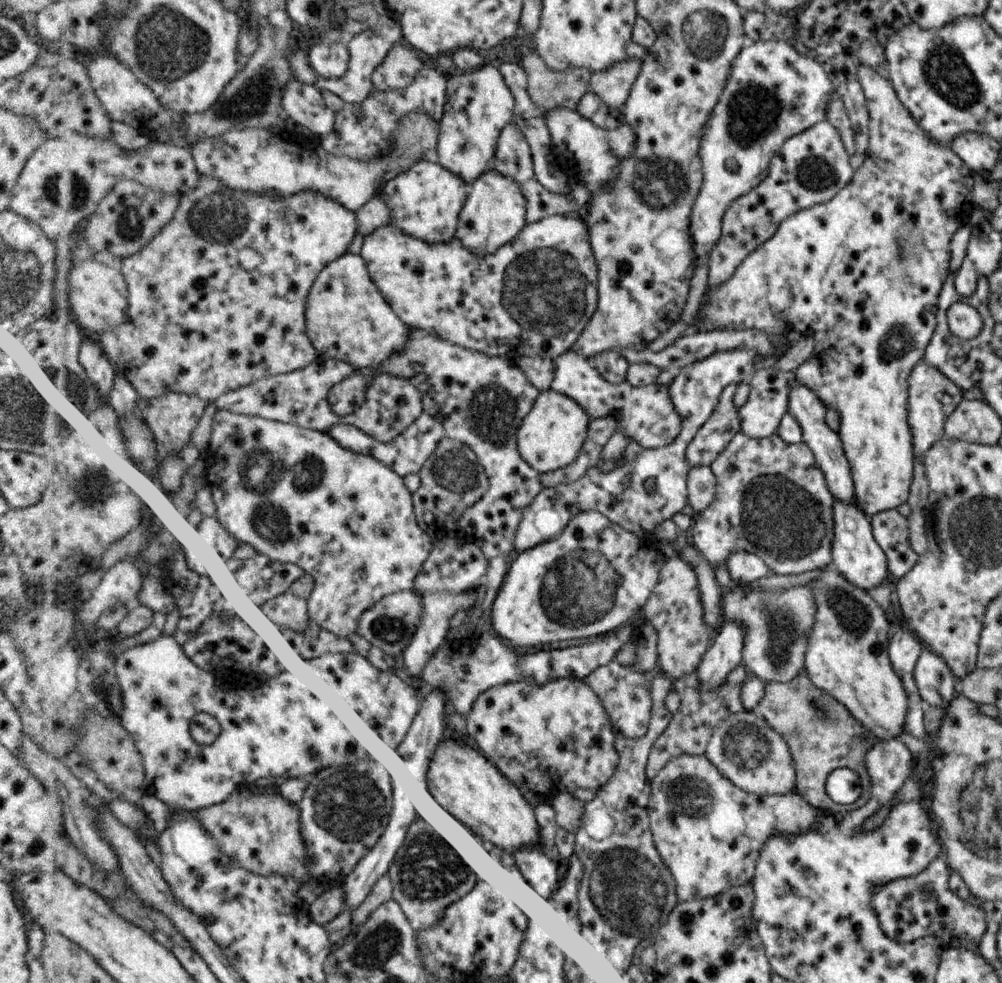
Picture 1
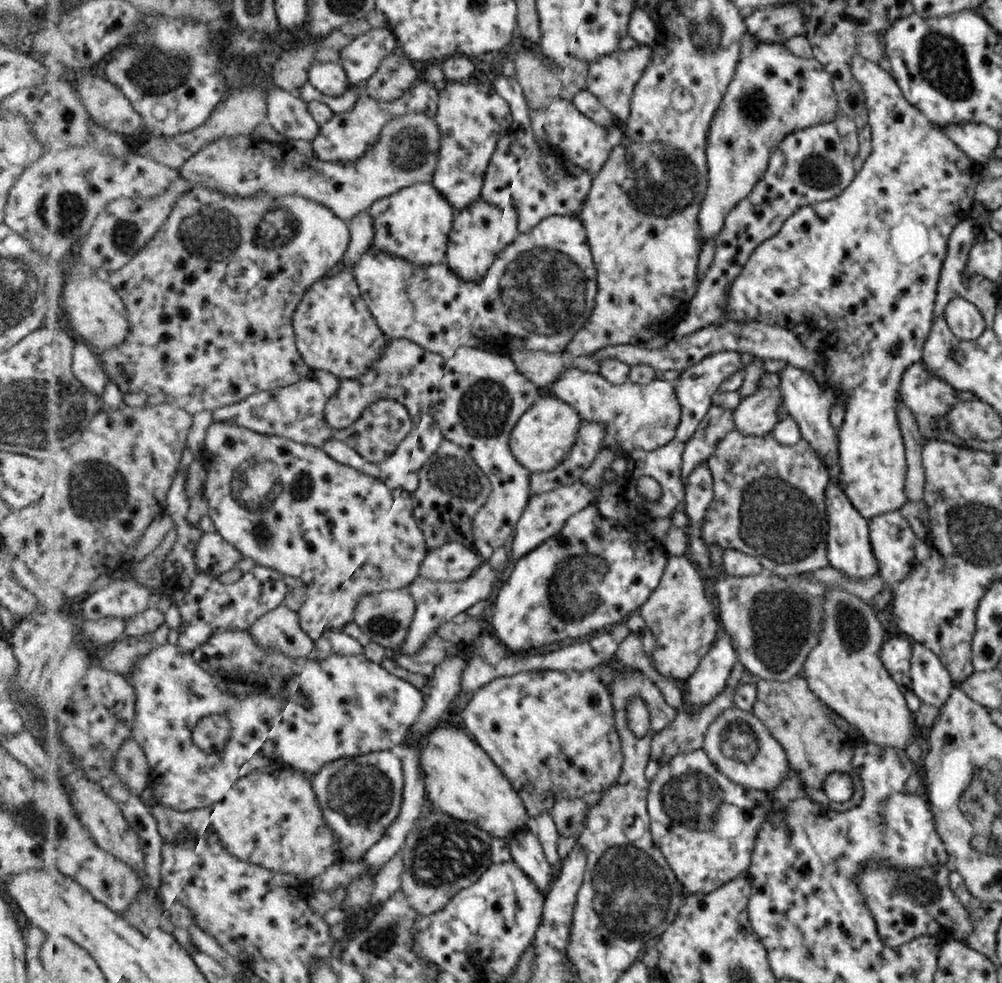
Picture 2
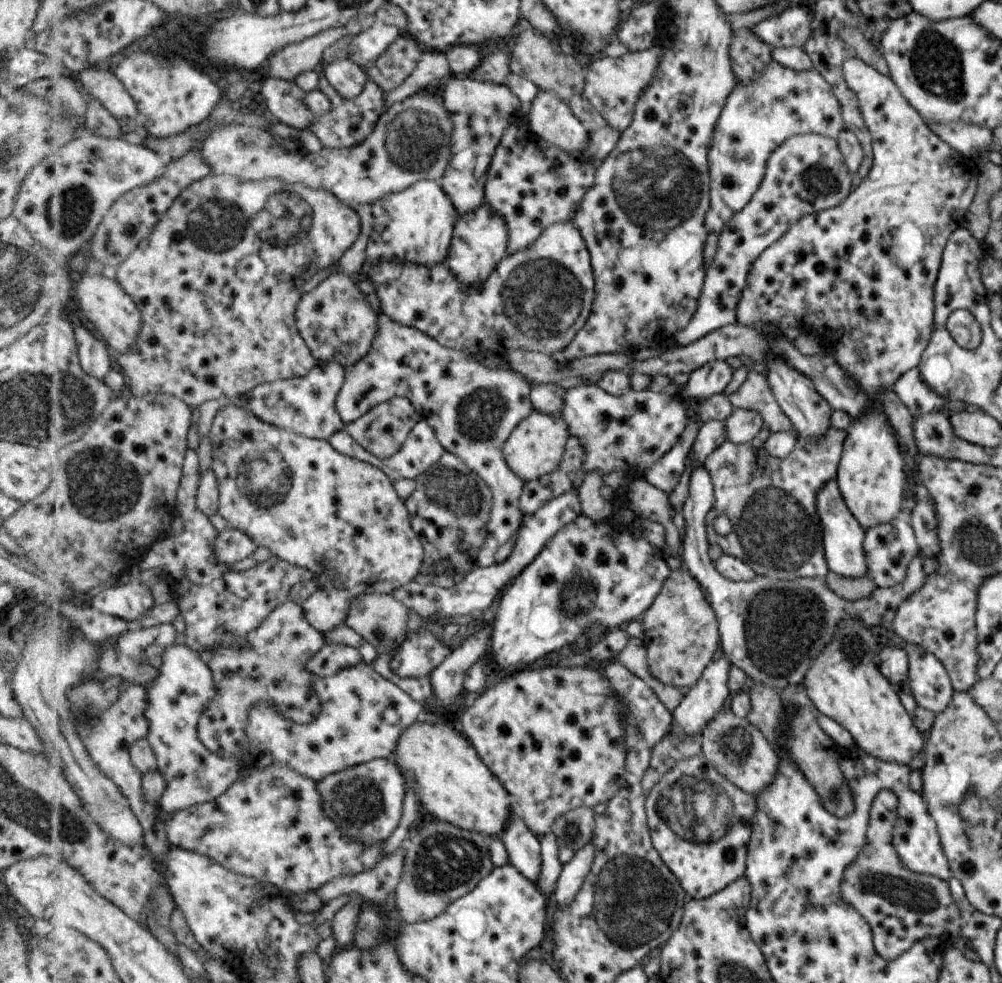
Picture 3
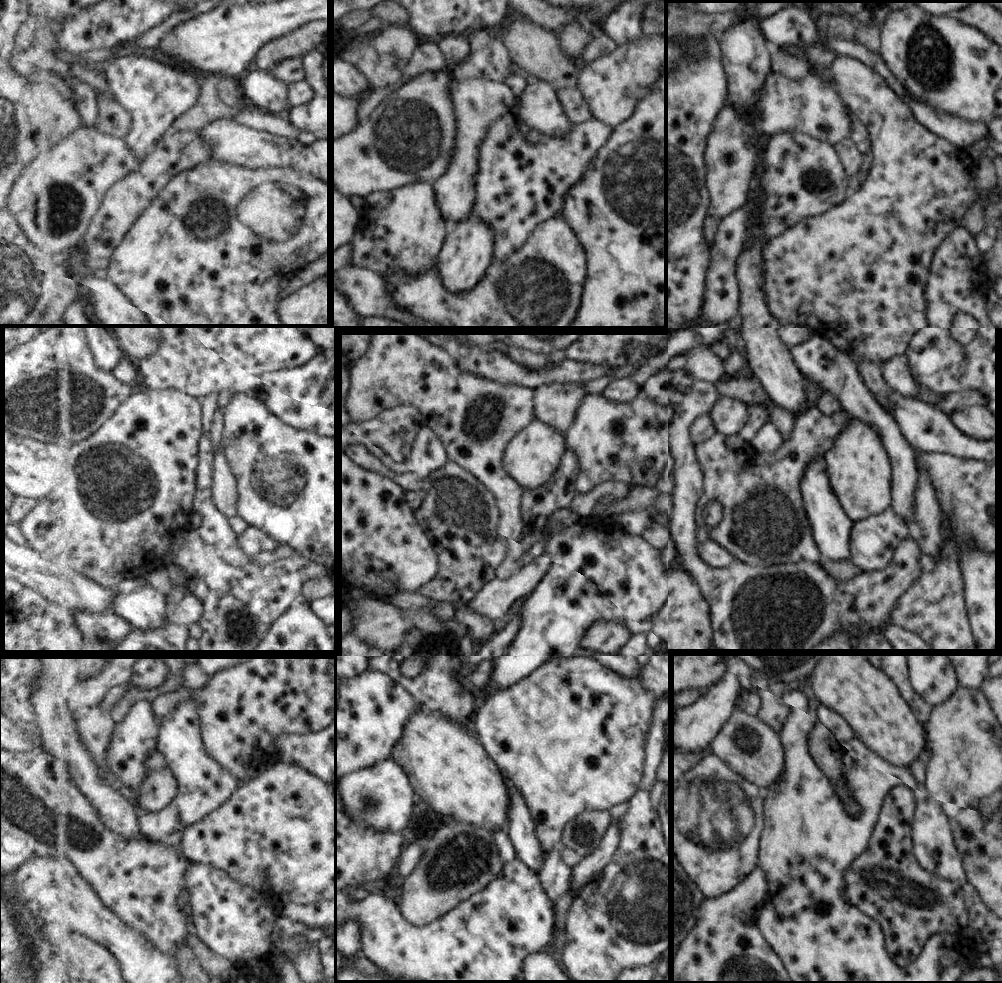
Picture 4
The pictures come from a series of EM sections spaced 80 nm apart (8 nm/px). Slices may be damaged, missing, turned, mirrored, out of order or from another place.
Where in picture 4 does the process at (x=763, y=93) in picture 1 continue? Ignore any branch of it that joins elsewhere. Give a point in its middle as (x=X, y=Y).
(x=809, y=106)

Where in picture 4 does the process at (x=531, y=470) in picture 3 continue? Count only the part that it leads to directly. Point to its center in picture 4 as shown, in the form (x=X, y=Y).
(x=533, y=458)

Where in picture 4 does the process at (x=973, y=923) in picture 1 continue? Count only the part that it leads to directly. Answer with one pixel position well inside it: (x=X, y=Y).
(x=887, y=883)

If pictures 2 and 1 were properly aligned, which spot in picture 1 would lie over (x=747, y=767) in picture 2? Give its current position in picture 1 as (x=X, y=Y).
(x=751, y=767)

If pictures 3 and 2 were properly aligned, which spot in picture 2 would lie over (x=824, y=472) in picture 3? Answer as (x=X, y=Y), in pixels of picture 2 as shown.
(x=828, y=465)

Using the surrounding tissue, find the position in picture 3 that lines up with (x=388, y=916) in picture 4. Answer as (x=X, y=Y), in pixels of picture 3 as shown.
(x=380, y=916)

